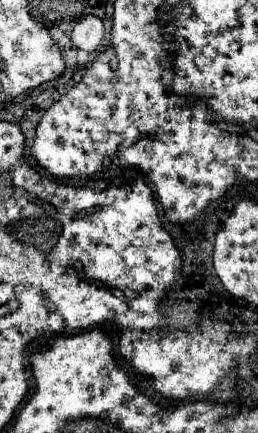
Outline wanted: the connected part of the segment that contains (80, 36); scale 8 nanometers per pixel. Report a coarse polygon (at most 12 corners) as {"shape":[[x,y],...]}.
{"shape":[[83,16],[71,34],[77,48],[95,52],[103,46],[101,18]]}

